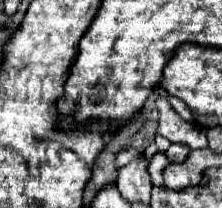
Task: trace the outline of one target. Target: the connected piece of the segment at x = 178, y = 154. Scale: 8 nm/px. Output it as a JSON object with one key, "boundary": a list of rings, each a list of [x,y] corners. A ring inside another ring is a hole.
{"boundary":[[[172,143],[170,149],[166,151],[170,163],[182,163],[188,157],[188,153],[190,153],[190,147],[184,143]]]}

